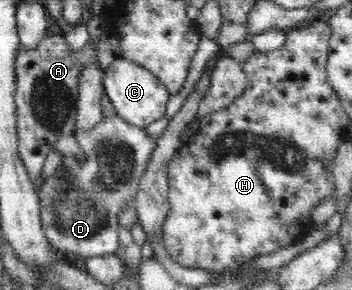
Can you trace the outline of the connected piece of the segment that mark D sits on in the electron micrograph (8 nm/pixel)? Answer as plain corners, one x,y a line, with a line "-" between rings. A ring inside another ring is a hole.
118,115
103,117
90,131
82,131
75,137
87,156
87,163
80,165
77,178
69,180
62,170
57,169
41,187
38,196
43,232
56,251
73,251
82,258
115,253
119,244
119,213
134,201
143,171
154,153
156,140
146,134
144,128
130,125

